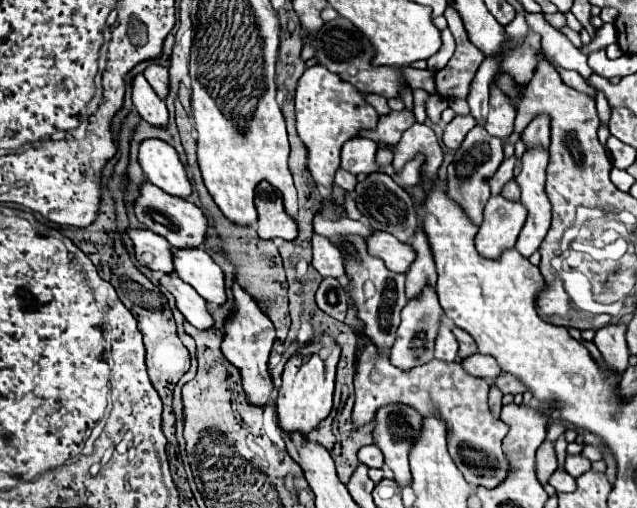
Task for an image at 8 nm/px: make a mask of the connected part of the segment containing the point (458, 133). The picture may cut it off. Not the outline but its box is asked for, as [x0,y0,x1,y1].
[443,116,475,150]

